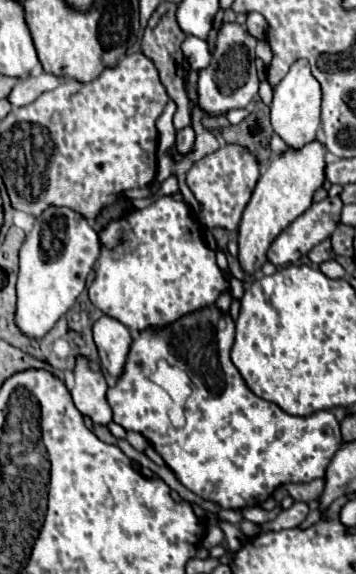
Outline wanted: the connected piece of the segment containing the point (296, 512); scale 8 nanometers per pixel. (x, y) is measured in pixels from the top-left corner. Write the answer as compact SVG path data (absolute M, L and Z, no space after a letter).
M294 502L292 508L282 510L272 522L262 524L262 532L268 530L284 530L284 528L296 528L304 522L304 518L308 516L308 504L304 502Z

